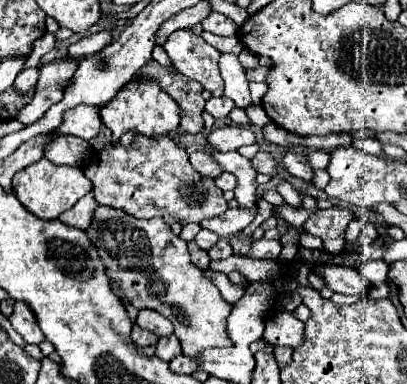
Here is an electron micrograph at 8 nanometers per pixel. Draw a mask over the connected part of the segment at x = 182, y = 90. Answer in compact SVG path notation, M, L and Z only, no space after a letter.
M148 61L148 65L140 69L138 77L156 79L160 87L178 103L178 107L182 109L182 131L200 133L204 129L204 99L200 95L202 87L196 81L182 77L180 73L176 73L176 69L164 69L156 61Z

